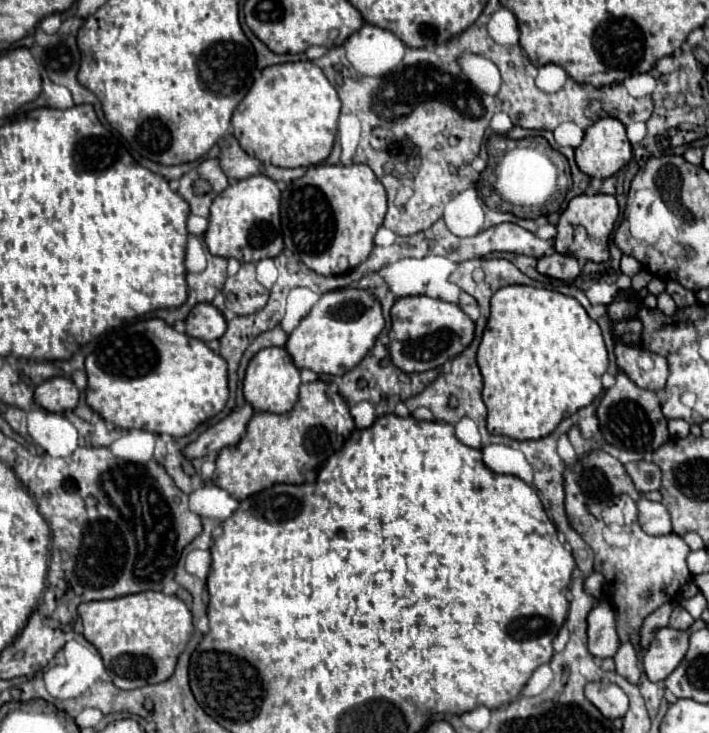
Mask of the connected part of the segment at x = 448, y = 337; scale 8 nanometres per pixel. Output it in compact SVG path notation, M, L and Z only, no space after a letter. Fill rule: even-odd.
M426 295L402 297L394 303L390 315L392 327L388 333L390 337L388 353L392 357L392 363L406 373L438 369L448 359L460 355L474 339L474 323L454 303L432 299ZM414 345L416 345L416 359L414 359Z

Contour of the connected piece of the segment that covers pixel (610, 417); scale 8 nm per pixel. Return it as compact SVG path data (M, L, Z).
M624 373L616 375L616 383L600 399L596 415L598 415L600 431L604 439L622 451L650 453L650 451L656 451L668 439L666 417L660 411L660 401L656 393L636 387Z

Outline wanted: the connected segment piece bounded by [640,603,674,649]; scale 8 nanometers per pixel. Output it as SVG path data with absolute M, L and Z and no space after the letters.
M664 603L662 607L658 607L654 613L650 613L642 625L642 639L640 639L640 645L646 649L648 643L654 639L654 635L658 633L658 629L666 627L668 625L668 619L670 619L670 613L674 611L674 605L672 603Z

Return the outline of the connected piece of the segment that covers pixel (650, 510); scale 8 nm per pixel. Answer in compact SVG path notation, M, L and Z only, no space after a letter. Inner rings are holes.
M640 497L636 505L638 505L640 527L648 535L666 535L672 531L668 509L662 503L654 503L654 501L648 501L646 497Z

